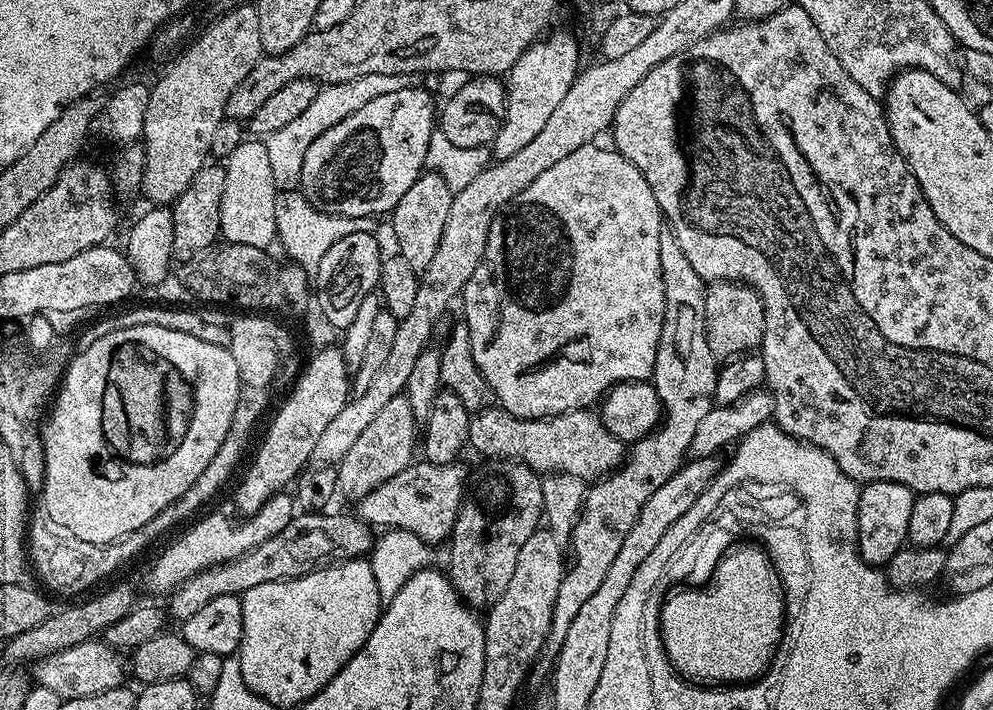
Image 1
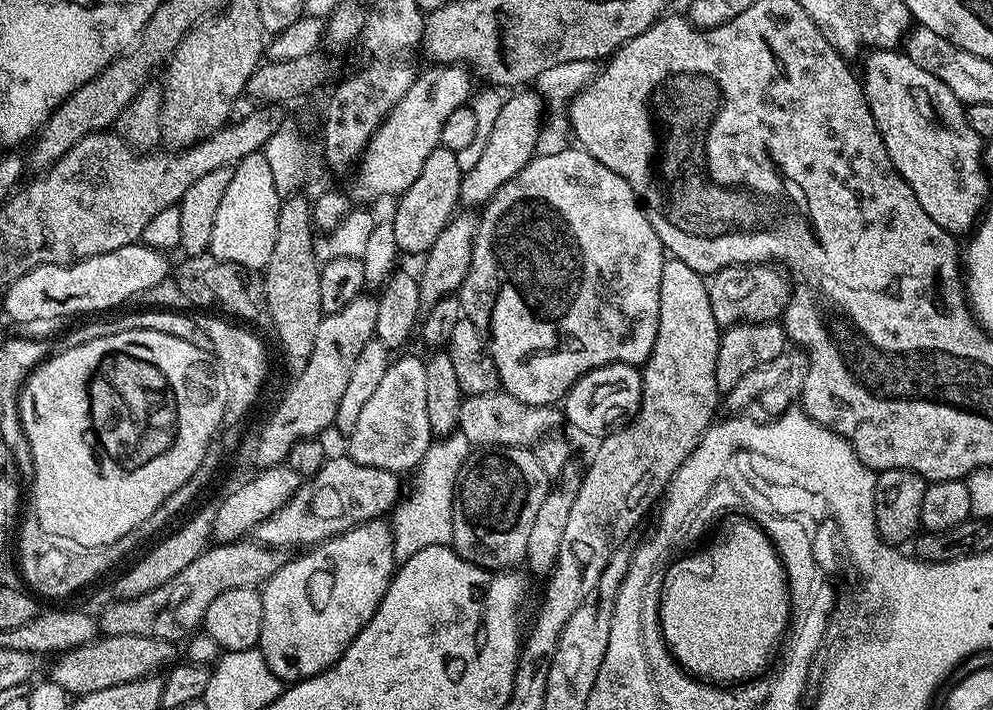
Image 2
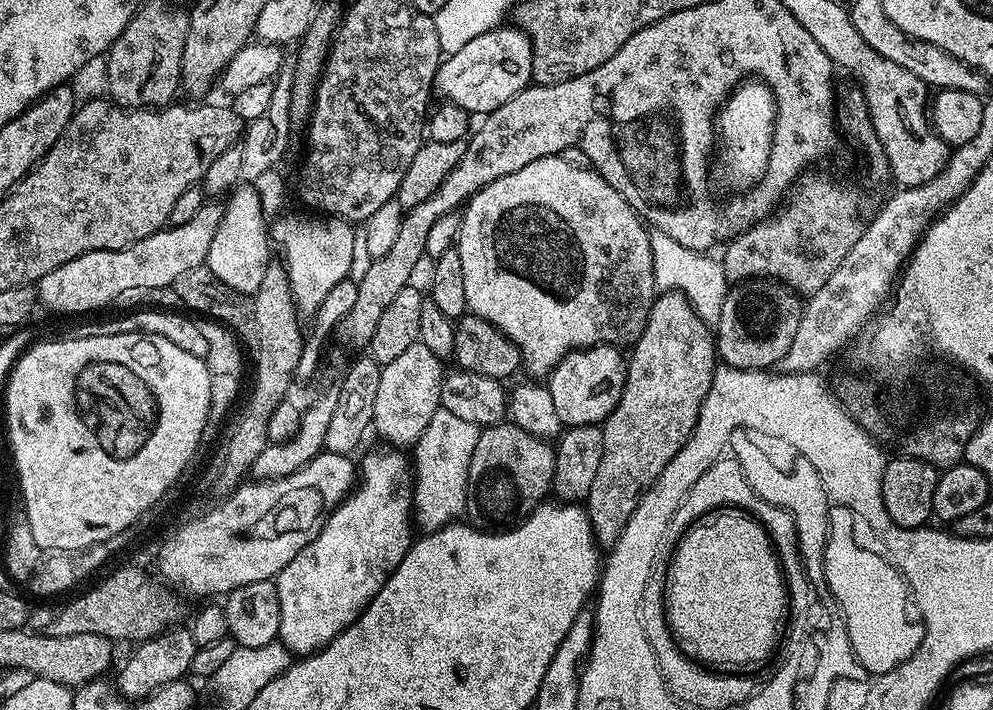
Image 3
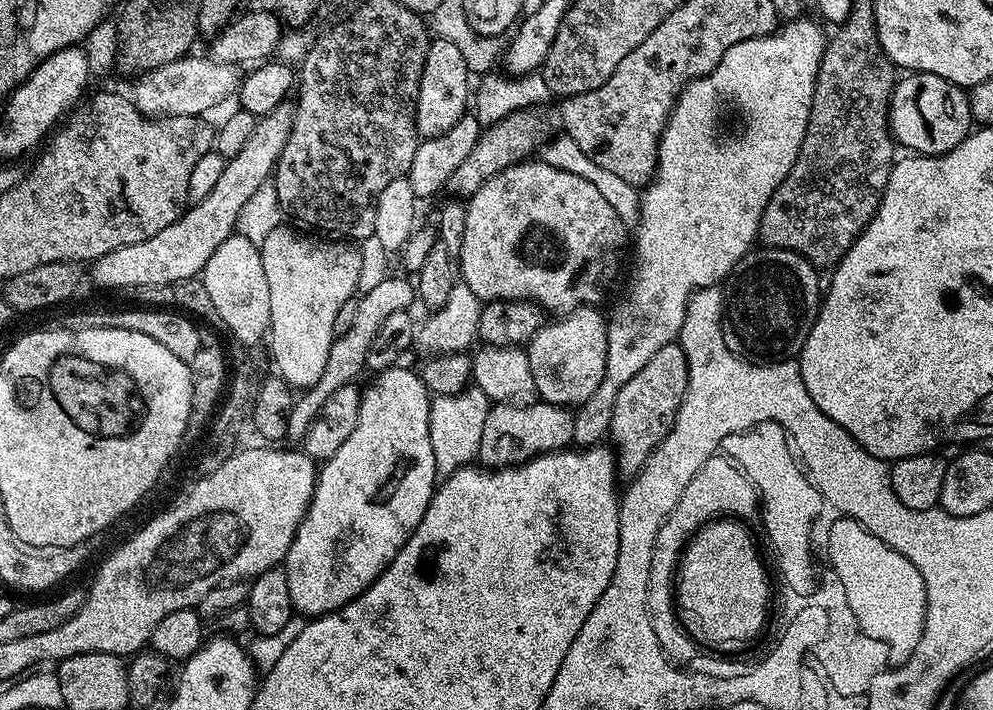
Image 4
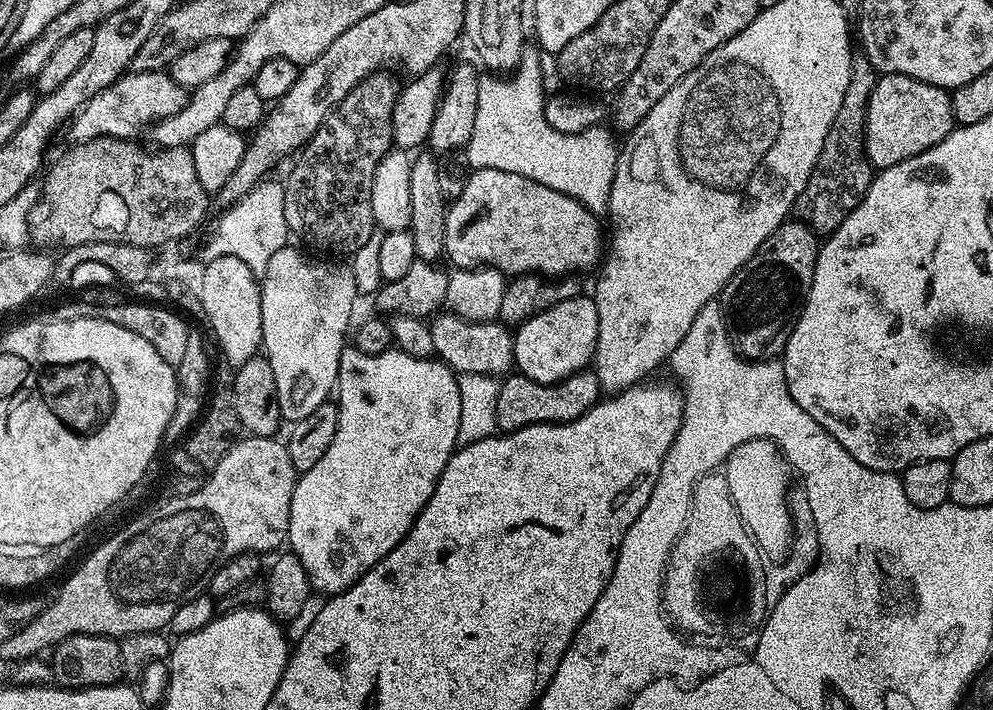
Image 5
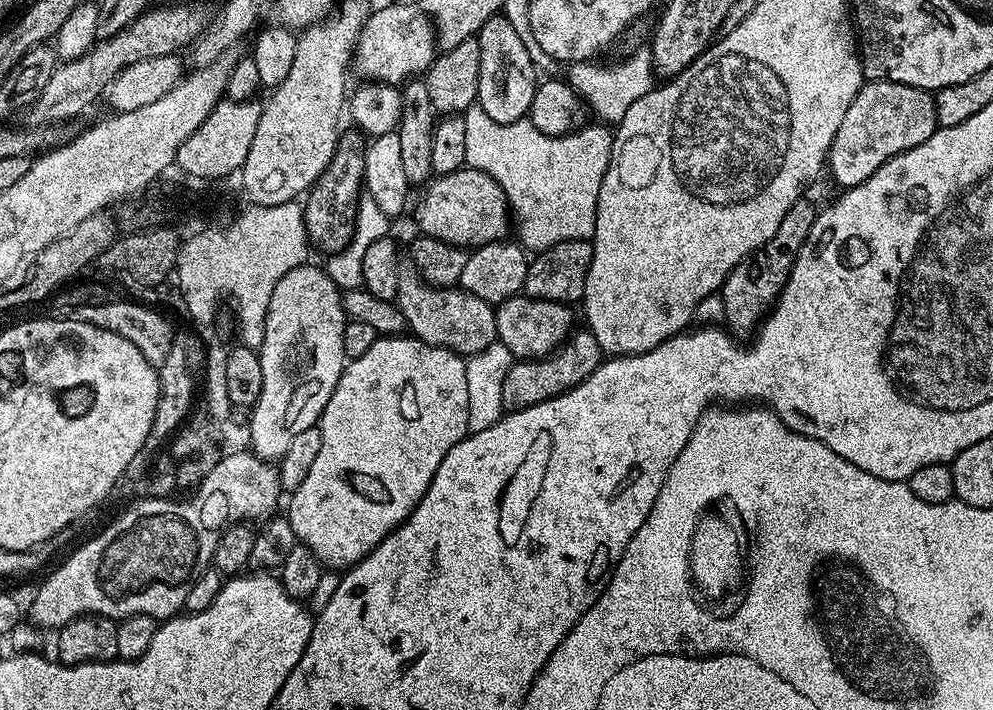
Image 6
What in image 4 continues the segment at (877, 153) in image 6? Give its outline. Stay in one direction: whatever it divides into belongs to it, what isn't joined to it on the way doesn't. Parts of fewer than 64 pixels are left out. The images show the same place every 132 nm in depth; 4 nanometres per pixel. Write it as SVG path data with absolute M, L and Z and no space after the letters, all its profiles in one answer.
M908 72L896 81L896 89L892 92L892 99L888 106L888 126L892 139L897 145L909 148L909 153L919 154L924 158L942 158L947 152L953 152L973 131L974 121L970 114L968 92L951 84L946 78L938 78L938 74L929 72Z

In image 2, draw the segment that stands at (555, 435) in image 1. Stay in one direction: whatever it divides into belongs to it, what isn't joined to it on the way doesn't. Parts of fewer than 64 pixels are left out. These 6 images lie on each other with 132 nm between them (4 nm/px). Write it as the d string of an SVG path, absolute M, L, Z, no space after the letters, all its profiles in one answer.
M503 390L490 394L464 396L458 410L458 431L468 439L469 445L476 448L493 448L494 446L514 446L526 448L536 443L548 431L561 423L562 412L559 407L530 406L518 402L510 393Z

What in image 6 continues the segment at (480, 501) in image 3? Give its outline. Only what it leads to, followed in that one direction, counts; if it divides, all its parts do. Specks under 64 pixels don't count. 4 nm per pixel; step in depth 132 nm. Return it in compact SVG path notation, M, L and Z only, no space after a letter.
M573 331L555 354L547 358L524 358L513 363L512 369L506 374L506 382L502 382L502 402L505 409L517 412L523 408L538 406L538 402L546 402L578 386L600 365L605 356L605 352L598 346L598 338L594 338L592 332Z

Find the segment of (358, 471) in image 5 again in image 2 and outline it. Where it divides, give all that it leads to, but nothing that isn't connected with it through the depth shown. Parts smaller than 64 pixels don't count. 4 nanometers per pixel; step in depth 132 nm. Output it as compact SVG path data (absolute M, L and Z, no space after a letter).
M384 518L349 528L338 536L309 547L306 552L305 556L297 560L285 562L273 576L264 581L260 592L264 632L260 635L258 649L281 682L305 680L331 668L378 610L398 567L392 545L392 529Z

